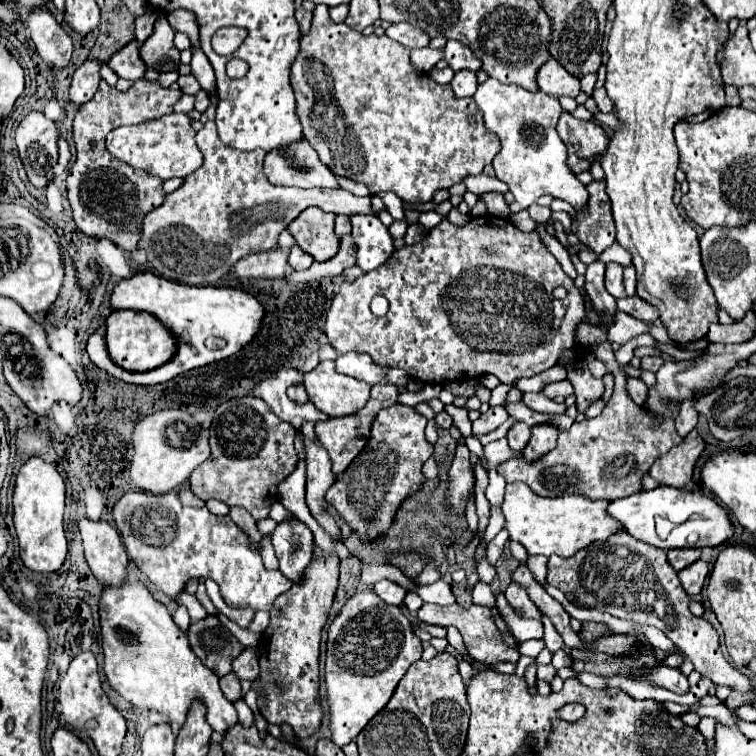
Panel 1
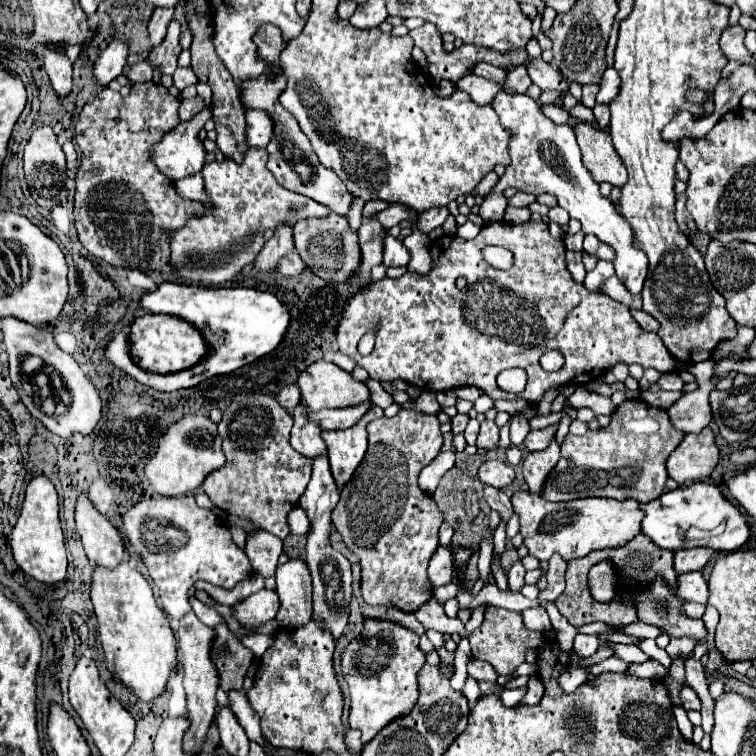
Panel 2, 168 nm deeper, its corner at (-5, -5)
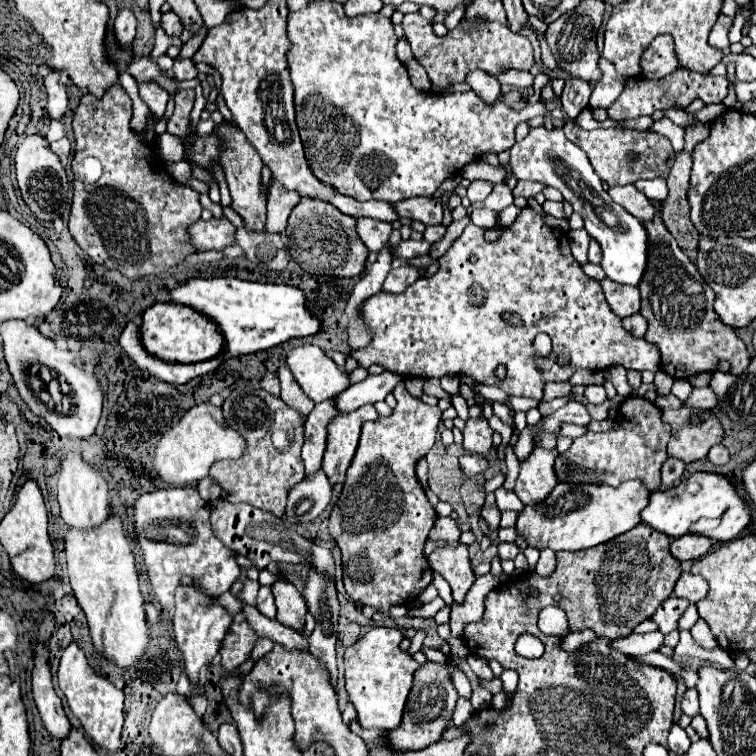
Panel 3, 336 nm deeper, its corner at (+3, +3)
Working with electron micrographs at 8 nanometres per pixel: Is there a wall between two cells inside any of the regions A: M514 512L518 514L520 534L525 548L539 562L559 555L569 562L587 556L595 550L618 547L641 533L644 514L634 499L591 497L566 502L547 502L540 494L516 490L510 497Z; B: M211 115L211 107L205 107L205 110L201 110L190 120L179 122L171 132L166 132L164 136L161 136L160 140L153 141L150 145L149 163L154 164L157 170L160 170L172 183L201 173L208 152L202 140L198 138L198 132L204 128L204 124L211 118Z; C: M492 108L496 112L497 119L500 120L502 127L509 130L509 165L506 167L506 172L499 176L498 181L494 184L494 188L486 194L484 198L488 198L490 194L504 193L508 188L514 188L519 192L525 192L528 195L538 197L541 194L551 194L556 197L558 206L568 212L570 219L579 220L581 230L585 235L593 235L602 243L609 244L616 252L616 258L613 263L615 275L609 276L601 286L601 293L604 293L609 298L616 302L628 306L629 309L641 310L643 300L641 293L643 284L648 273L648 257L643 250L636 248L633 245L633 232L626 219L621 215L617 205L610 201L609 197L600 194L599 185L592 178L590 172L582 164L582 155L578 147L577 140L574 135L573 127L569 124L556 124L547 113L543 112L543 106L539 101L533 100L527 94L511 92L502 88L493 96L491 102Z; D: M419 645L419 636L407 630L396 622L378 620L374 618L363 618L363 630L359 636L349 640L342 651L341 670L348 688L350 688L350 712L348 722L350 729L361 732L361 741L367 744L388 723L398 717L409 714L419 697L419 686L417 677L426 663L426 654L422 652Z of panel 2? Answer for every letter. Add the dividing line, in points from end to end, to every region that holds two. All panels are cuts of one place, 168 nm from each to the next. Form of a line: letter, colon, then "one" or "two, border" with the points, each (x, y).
A: one
B: one
C: two, border (614, 275), (631, 293), (640, 295)
D: one

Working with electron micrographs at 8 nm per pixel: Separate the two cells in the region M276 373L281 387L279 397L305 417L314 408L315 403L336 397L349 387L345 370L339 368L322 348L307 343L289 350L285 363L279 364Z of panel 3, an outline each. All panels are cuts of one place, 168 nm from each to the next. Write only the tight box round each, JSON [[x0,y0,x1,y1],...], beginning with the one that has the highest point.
[[285,343,349,403],[276,363,315,417]]

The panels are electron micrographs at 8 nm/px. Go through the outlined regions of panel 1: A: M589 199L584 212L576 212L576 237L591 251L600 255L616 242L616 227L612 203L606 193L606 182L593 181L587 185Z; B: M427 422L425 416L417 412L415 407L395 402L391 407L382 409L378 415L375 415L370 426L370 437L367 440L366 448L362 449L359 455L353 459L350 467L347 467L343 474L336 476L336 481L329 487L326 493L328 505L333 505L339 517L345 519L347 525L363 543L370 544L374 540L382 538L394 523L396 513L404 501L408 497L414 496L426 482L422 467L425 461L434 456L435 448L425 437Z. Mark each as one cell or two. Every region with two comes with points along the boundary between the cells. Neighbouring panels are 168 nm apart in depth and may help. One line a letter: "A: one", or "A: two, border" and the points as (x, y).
A: one
B: one

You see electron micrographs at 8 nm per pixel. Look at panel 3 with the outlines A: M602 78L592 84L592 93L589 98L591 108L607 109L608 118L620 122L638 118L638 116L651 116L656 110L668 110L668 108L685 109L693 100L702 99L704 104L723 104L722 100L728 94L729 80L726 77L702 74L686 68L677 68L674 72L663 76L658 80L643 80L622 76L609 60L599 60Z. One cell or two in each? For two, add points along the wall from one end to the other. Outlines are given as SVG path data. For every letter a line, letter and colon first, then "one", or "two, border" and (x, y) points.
A: two, border (627, 79), (618, 97), (606, 108)

